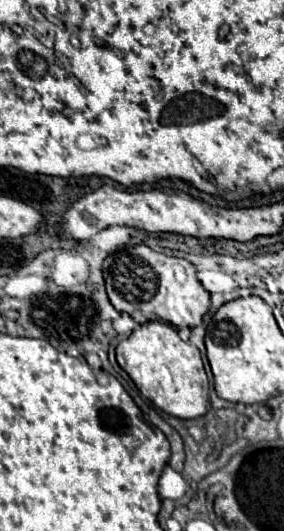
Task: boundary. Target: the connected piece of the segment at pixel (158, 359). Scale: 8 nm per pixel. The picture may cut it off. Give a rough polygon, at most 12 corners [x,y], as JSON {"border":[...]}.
{"border":[[165,322],[117,344],[117,362],[163,412],[209,406],[201,354]]}

